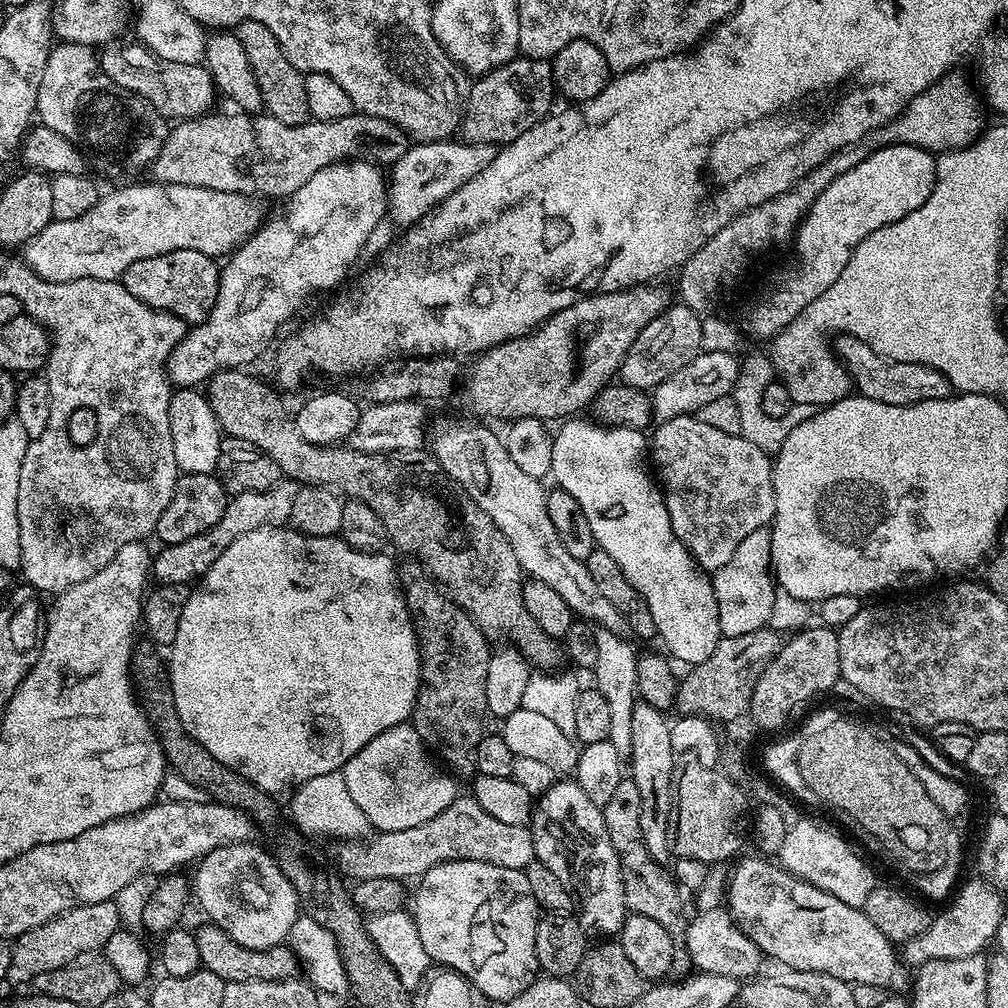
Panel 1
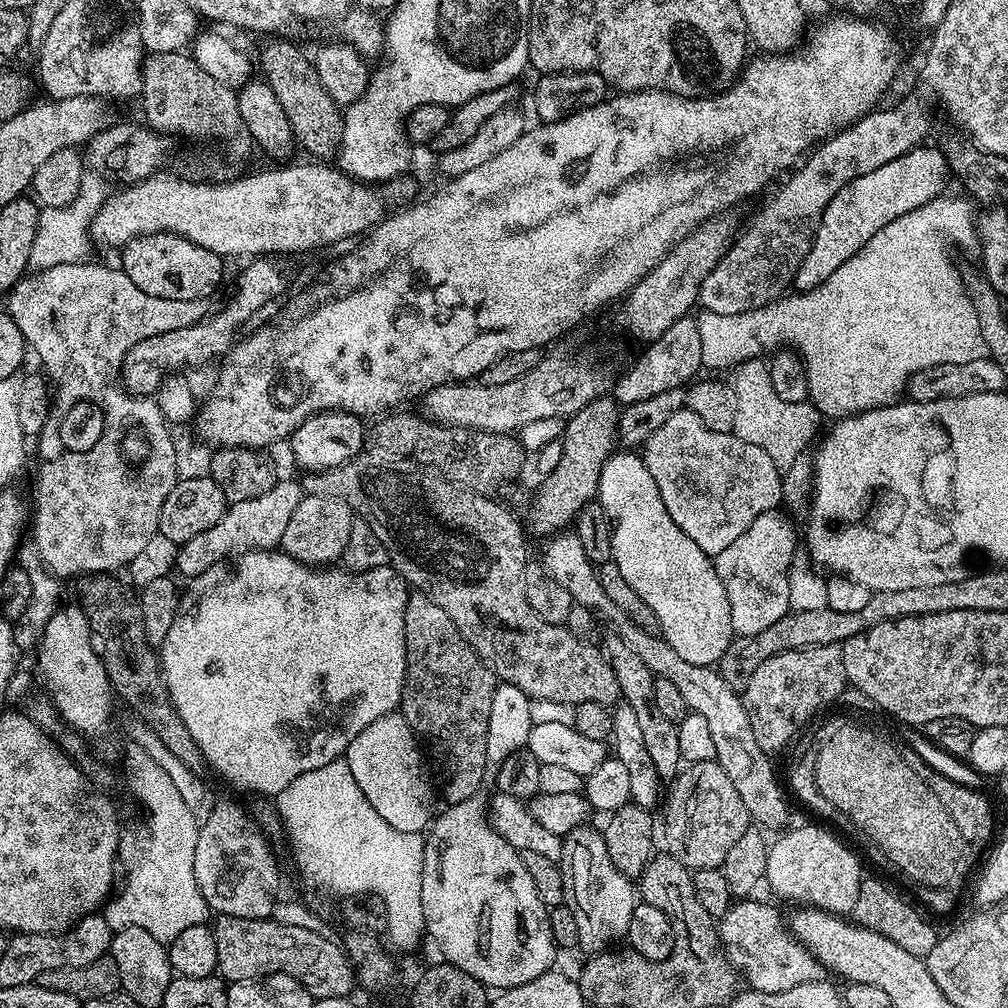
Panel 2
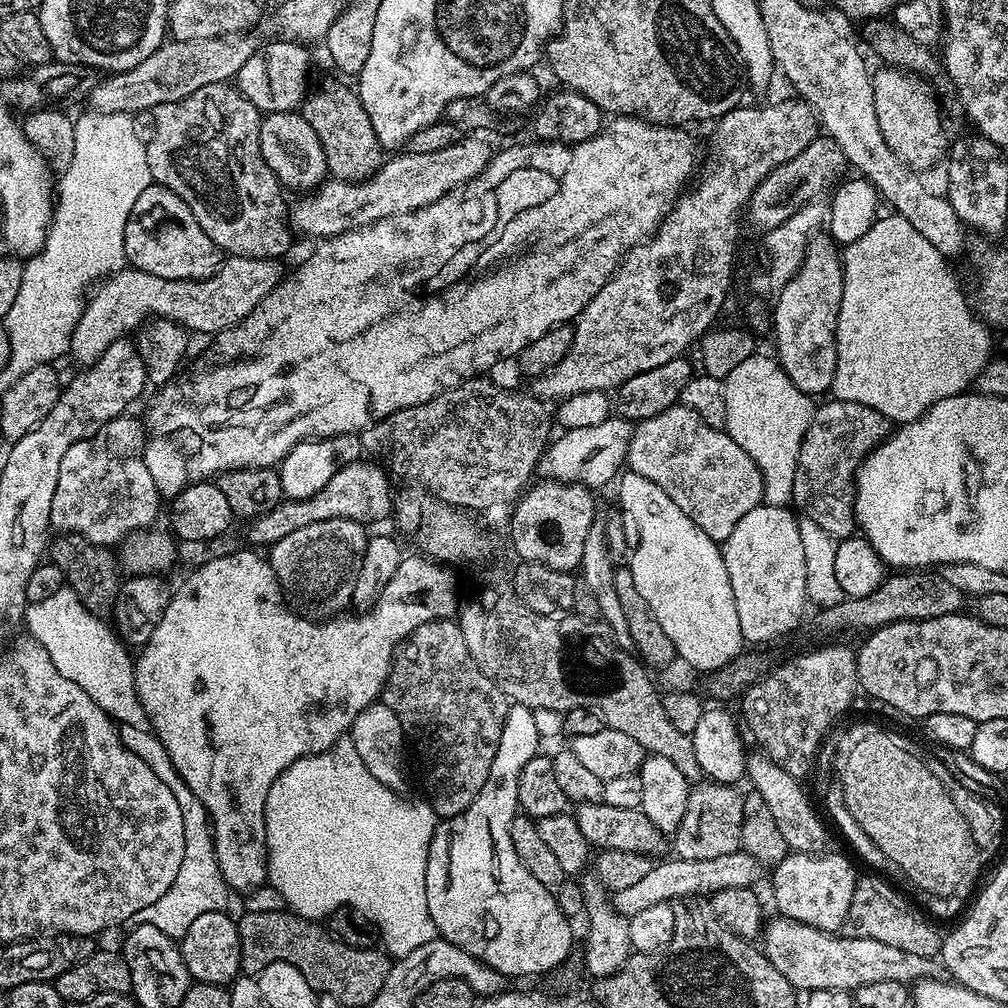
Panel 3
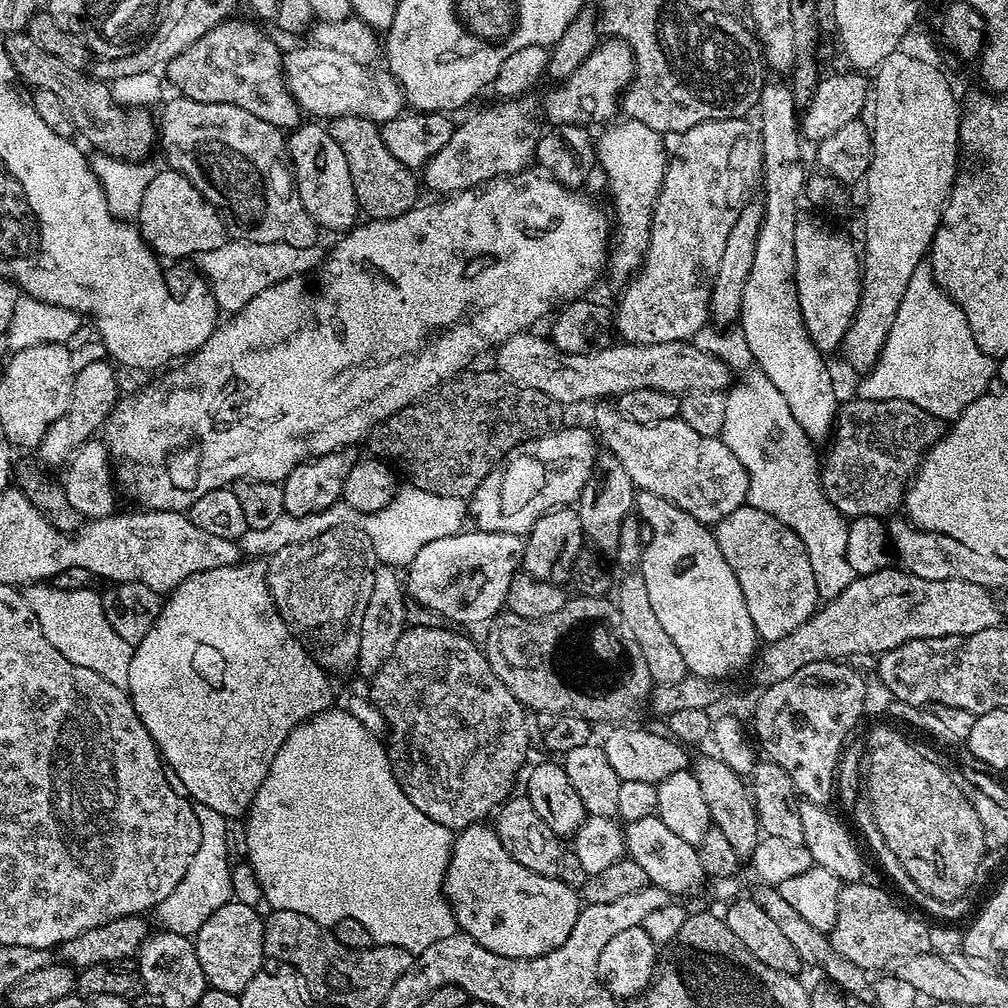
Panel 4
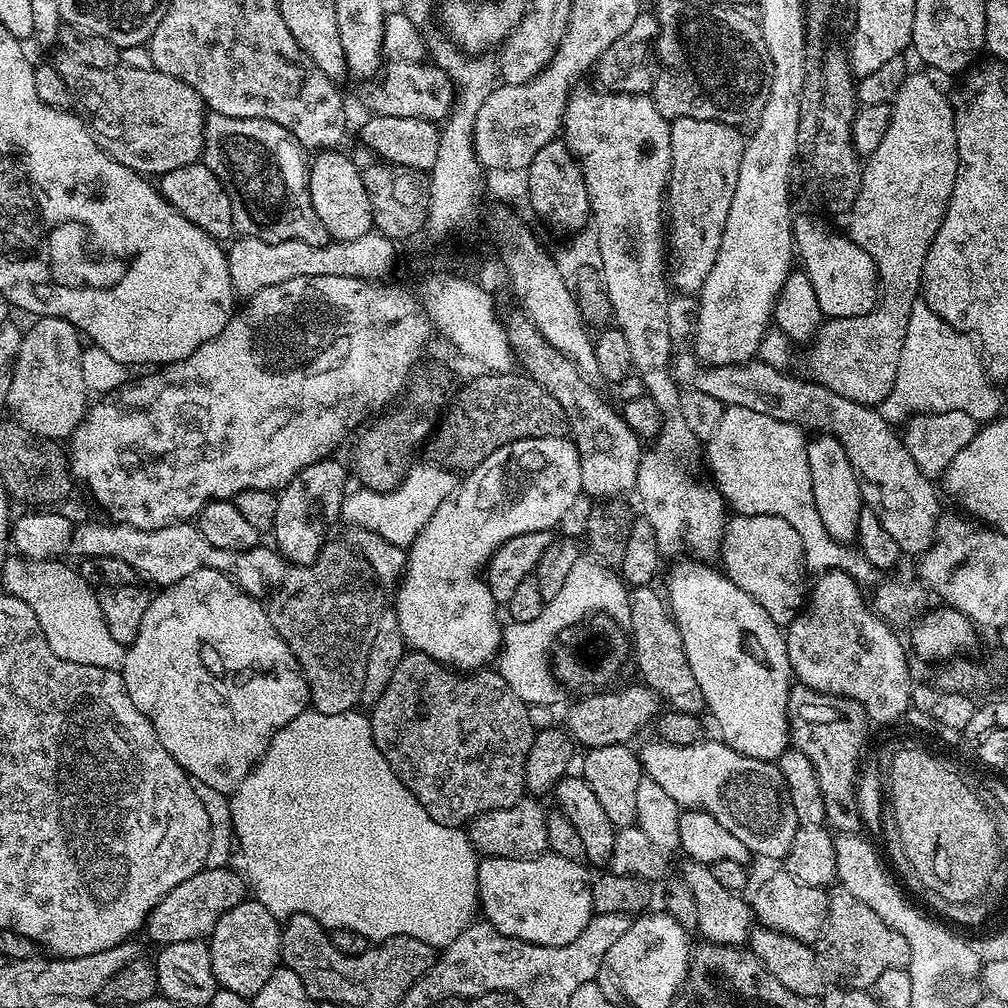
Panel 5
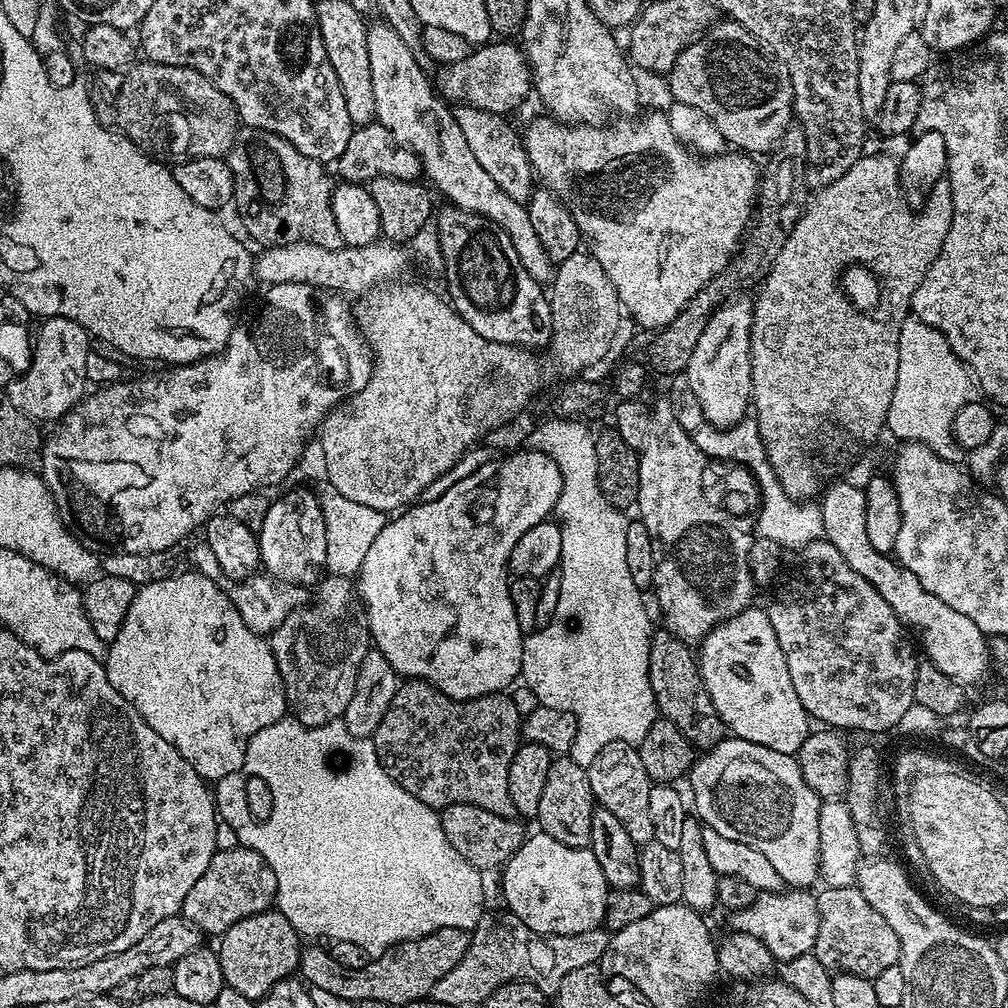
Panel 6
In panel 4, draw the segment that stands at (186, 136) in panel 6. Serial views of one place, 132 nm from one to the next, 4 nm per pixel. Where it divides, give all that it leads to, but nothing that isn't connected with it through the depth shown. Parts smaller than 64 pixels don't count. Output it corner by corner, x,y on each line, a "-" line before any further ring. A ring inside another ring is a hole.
27,31
7,33
3,37
2,46
17,77
25,85
28,83
29,89
54,90
54,94
62,98
62,106
66,106
77,133
81,137
84,135
97,153
120,160
144,162
149,159
148,147
157,143
158,128
147,107
121,107
113,103
111,90
105,81
91,79
85,73
84,77
79,67
38,46
38,42
34,42

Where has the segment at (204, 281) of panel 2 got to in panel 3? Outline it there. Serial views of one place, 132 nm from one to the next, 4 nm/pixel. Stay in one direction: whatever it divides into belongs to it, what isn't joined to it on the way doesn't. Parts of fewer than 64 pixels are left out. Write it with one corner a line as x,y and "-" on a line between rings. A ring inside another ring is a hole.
155,182
139,195
126,222
125,258
131,267
167,280
205,280
222,263
220,247
198,226
190,206
174,190

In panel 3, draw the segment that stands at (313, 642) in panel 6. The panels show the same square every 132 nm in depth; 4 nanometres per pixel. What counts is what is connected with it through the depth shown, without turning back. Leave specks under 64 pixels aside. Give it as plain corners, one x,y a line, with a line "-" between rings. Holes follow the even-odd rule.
330,518
286,534
282,542
271,545
272,553
267,553
266,559
276,571
285,597
301,613
331,618
341,615
347,609
344,607
352,604
352,585
356,573
362,570
369,535
365,525
346,518

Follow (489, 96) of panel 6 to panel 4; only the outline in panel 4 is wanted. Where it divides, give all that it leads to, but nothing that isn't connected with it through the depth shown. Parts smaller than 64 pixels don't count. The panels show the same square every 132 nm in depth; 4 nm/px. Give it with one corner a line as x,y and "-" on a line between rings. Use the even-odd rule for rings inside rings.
309,46
309,48
296,48
292,53
283,57
284,62
284,81
288,83
290,94
295,98
296,103
300,105
305,113
308,112
309,117
324,118
320,116
328,116
327,118
335,118
337,116
361,116
367,120
383,122
401,115
405,111
406,101
404,91
401,90
400,84
387,70
379,72
376,66
359,64
350,58
346,58
346,54
338,54
338,50
326,50

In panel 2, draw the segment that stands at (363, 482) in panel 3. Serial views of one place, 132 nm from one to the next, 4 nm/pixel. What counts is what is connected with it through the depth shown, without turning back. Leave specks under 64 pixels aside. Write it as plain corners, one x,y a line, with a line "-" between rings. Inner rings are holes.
280,478
273,488
266,490
266,494
258,494
258,498
246,498
246,502
229,504
222,518
218,518
210,530
202,530
202,534
190,538
190,542
179,545
175,571
181,572
185,578
201,576
210,570
210,566
223,564
239,553
279,549
297,499
297,481
295,484
292,480

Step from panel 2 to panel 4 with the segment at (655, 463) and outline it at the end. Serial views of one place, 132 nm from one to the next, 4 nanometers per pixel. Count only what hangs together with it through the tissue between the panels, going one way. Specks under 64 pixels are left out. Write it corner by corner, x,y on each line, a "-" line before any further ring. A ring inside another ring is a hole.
600,402
595,405
596,413
593,414
592,420
596,423
595,431
598,433
598,440
601,445
604,444
607,451
614,457
626,474
630,474
632,483
636,485
641,492
658,494
658,498
666,498
674,506
686,510
699,524
715,526
726,514
734,514
734,510
745,507
748,498
748,475
730,454
730,446
726,446
719,436
707,436
698,434
686,426
686,422
679,418
658,422
652,428
643,428
638,422
630,422
615,406
608,402

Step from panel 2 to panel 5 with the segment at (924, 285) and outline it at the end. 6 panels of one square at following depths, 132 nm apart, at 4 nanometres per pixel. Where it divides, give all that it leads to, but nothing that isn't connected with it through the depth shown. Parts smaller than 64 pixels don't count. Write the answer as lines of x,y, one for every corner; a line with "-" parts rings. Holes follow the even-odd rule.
917,298
913,300
908,315
908,325
902,342
902,354
898,362
898,374
894,378
894,386
887,398
879,404
878,411
889,422
897,422
896,420
904,422
908,417
921,412
949,412
950,410
962,410
978,422
991,422
1002,412
1000,392
995,386
997,387
984,370
984,362
980,358
973,337
947,324
942,317
934,314
934,310
930,310
930,306
924,303
923,299

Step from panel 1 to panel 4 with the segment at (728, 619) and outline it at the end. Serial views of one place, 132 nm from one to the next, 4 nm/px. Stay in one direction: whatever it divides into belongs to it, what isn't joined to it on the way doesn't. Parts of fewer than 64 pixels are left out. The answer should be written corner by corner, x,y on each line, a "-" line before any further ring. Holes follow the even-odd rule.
747,506
734,510
734,514
726,514
714,526
714,535
726,562
730,562
730,570
734,570
734,578
738,578
738,586
742,586
742,598
746,598
746,610
750,612
750,622
754,622
754,630
761,641
786,638
793,630
798,630
802,622
809,620
816,613
818,597
814,570
810,570
810,554
806,554
806,546
790,526
778,522
766,510

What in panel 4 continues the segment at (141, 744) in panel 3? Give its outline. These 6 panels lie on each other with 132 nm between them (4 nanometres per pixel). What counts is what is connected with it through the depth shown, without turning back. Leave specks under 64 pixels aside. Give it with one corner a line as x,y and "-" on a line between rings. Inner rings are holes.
205,804
194,806
195,817
198,818
200,832
200,847
190,865
187,866
182,882
155,907
161,922
160,926
165,931
194,936
202,923
214,914
219,906
224,906
233,899
232,874
228,862
228,820
218,811
210,809

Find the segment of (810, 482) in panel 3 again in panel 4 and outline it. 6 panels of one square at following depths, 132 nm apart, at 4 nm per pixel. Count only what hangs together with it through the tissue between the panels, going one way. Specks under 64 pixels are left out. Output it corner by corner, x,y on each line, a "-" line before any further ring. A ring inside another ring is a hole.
853,398
836,409
834,435
827,445
828,453
823,453
820,466
820,484
824,487
826,498
845,518
856,516
887,517
891,508
899,509
902,504
901,493
916,475
924,455
943,437
945,425
937,416
931,416
922,406
906,402
902,398
889,400
862,400

